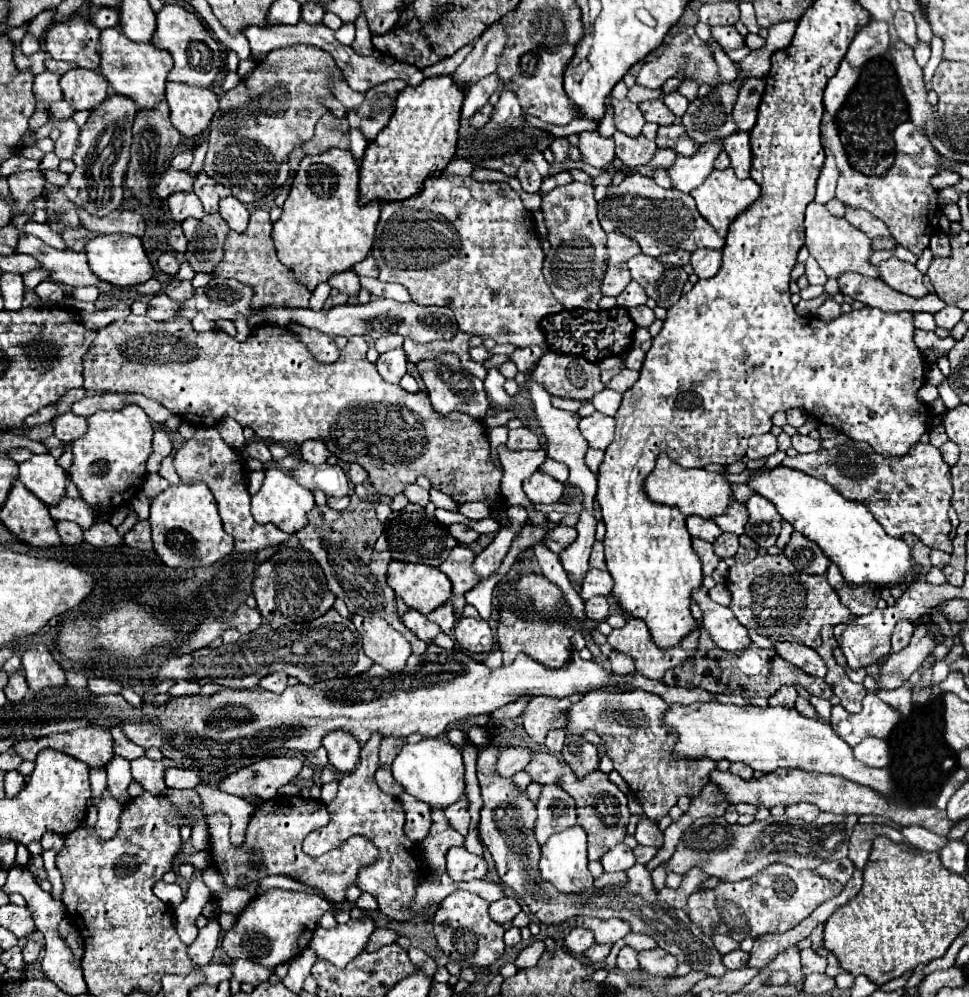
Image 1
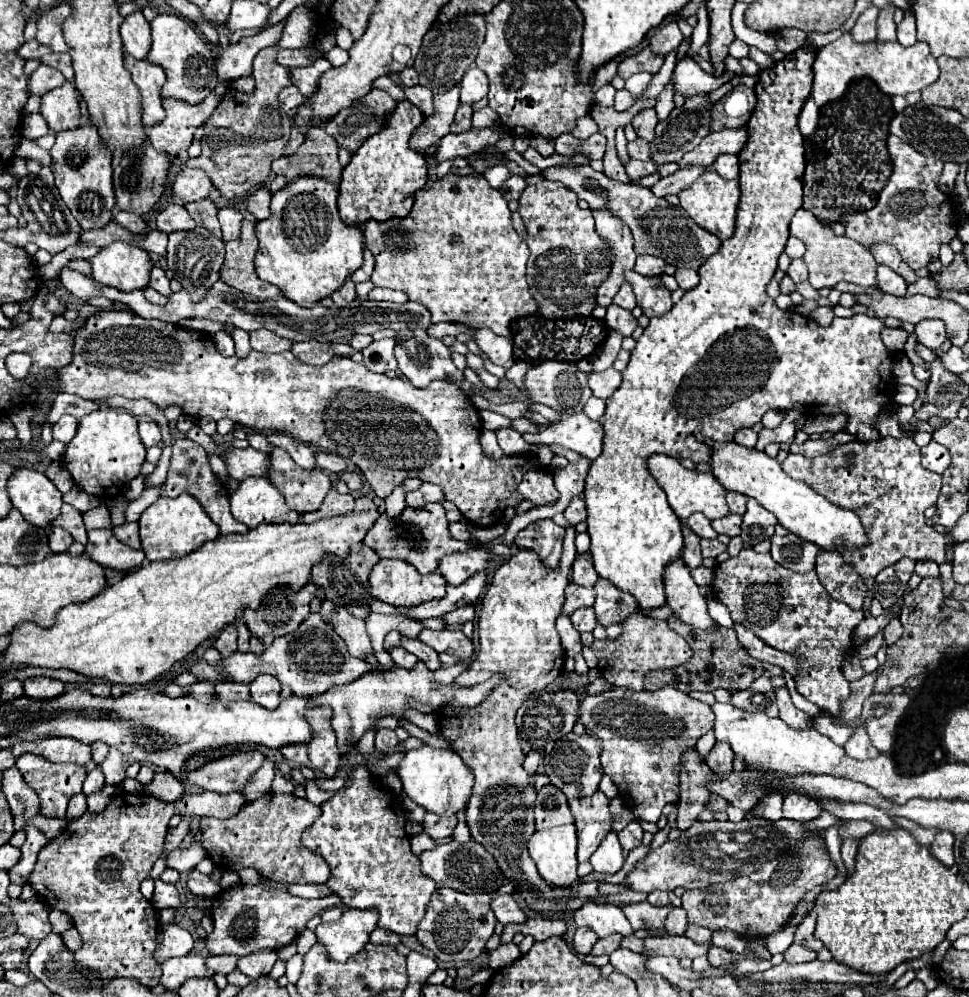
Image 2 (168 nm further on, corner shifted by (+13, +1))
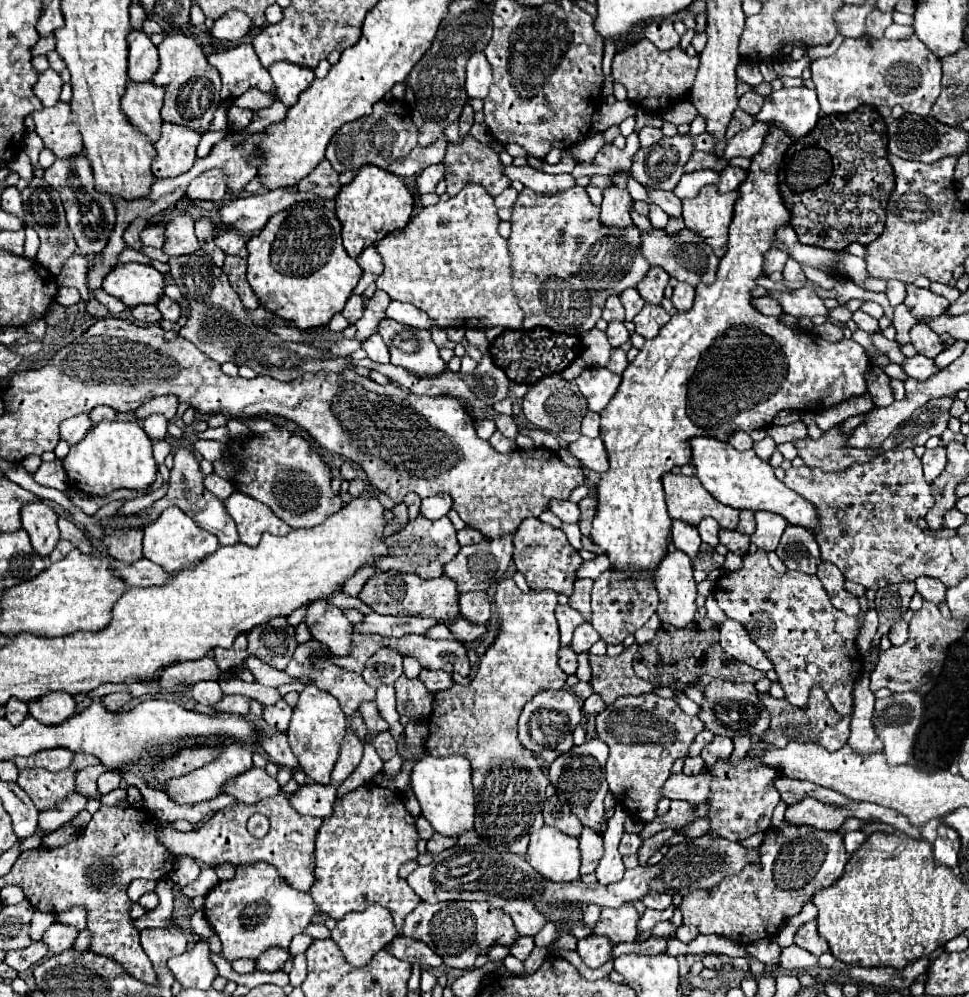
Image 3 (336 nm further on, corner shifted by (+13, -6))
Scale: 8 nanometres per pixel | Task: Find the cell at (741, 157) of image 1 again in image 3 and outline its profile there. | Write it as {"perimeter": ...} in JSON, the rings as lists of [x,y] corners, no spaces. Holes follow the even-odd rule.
{"perimeter":[[[727,167],[727,169],[723,169],[721,181],[719,181],[719,191],[721,193],[729,193],[729,191],[739,189],[739,183],[743,181],[745,175],[747,175],[745,169],[739,169],[739,167]]]}

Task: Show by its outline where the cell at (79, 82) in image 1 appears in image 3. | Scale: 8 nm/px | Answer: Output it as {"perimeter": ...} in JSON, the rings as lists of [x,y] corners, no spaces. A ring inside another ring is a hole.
{"perimeter":[[[57,101],[53,107],[43,107],[33,113],[33,119],[35,133],[57,157],[71,157],[81,153],[83,139],[75,127],[75,113],[69,103]]]}

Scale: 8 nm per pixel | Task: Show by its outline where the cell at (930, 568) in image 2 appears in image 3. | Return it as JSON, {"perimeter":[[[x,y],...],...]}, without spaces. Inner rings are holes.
{"perimeter":[[[919,577],[915,579],[917,591],[923,595],[923,599],[931,601],[931,603],[941,603],[945,601],[945,591],[947,587],[939,581],[939,579],[927,579],[927,577]]]}

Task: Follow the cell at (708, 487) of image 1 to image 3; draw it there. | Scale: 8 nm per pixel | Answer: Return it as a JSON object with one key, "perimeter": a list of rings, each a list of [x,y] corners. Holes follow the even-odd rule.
{"perimeter":[[[665,473],[663,475],[665,501],[669,507],[671,519],[679,519],[689,525],[697,525],[705,517],[713,517],[723,529],[735,529],[739,511],[719,503],[697,477]]]}

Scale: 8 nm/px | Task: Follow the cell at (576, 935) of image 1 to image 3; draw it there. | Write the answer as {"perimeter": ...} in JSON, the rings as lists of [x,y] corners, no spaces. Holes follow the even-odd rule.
{"perimeter":[[[589,935],[589,937],[577,941],[577,953],[587,967],[591,967],[591,969],[601,967],[605,961],[609,961],[611,941],[607,937]]]}

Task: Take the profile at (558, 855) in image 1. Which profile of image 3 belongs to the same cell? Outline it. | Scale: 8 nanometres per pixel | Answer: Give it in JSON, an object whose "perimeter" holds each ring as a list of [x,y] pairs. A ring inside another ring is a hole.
{"perimeter":[[[549,825],[531,833],[527,849],[529,865],[553,883],[571,883],[579,879],[579,841]]]}

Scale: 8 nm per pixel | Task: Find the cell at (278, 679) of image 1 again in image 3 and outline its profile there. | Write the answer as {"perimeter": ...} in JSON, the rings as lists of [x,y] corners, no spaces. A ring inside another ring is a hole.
{"perimeter":[[[279,699],[275,705],[263,705],[263,719],[275,731],[285,733],[291,719],[291,707],[283,699]]]}

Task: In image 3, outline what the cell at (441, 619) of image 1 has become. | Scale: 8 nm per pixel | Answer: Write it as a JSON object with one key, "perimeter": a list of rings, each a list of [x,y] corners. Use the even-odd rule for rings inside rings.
{"perimeter":[[[463,593],[459,597],[459,615],[471,623],[485,623],[491,617],[491,599],[487,593]]]}

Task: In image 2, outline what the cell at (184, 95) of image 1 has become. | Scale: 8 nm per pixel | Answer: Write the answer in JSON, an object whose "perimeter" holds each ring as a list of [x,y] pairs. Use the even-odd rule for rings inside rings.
{"perimeter":[[[215,94],[207,96],[207,100],[199,106],[181,104],[181,100],[165,98],[165,120],[149,130],[149,140],[153,148],[167,156],[179,156],[181,152],[187,152],[193,142],[195,130],[211,116],[213,108],[219,102],[221,98]]]}

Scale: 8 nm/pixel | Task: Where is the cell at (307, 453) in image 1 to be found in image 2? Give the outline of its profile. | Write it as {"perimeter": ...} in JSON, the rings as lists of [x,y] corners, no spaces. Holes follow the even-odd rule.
{"perimeter":[[[319,452],[317,454],[317,466],[335,474],[341,474],[347,470],[347,460],[337,456],[337,454],[327,454],[327,452]]]}

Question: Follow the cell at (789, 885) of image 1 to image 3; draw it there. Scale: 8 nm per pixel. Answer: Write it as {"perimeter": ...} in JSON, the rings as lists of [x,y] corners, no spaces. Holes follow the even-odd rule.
{"perimeter":[[[783,823],[779,829],[767,829],[765,841],[761,843],[761,859],[757,859],[753,865],[747,865],[741,873],[725,879],[713,889],[701,889],[693,891],[683,897],[679,909],[683,913],[685,925],[695,925],[699,933],[715,933],[727,939],[733,939],[735,943],[749,945],[757,939],[769,939],[779,931],[779,925],[801,911],[803,903],[813,897],[815,891],[825,889],[833,885],[837,879],[841,879],[843,869],[847,863],[847,853],[843,845],[843,837],[837,831],[819,831],[811,827],[797,827]]]}

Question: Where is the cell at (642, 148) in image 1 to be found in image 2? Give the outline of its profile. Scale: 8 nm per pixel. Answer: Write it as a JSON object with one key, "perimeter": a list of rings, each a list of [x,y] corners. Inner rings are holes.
{"perimeter":[[[629,160],[629,164],[625,166],[627,176],[633,180],[633,184],[639,184],[641,178],[653,174],[657,170],[657,166],[653,162],[643,162],[643,160]]]}

